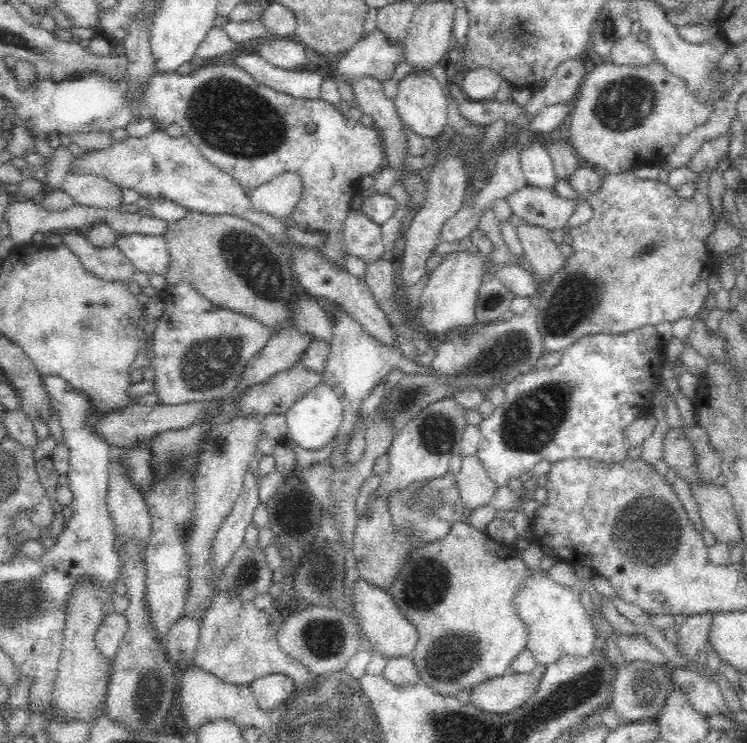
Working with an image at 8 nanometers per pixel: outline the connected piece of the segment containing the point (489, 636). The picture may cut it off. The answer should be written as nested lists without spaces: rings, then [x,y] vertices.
[[[458,520],[443,537],[410,550],[406,562],[394,573],[398,576],[386,588],[386,593],[400,616],[416,627],[417,642],[410,655],[419,680],[442,696],[456,696],[458,692],[470,692],[477,684],[510,673],[510,662],[526,647],[524,624],[513,614],[509,602],[527,568],[520,558],[508,554],[506,546],[494,541],[485,531]]]

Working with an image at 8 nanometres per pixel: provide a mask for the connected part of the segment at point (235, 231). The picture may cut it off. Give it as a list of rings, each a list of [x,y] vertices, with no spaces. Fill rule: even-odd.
[[[188,210],[180,220],[166,222],[162,236],[168,249],[168,264],[164,272],[168,285],[188,283],[216,307],[256,320],[266,329],[296,329],[294,306],[301,296],[301,290],[296,292],[294,288],[296,281],[293,262],[291,256],[283,251],[280,241],[272,238],[263,228],[252,221],[228,213],[213,215]]]

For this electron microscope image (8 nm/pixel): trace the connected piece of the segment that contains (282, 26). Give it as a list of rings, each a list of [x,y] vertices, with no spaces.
[[[272,1],[266,5],[261,18],[266,35],[276,39],[293,38],[297,27],[295,16],[279,2]]]

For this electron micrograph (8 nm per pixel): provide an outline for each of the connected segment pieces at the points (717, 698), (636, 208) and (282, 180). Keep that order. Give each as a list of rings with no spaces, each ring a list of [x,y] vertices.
[[[682,667],[672,668],[669,673],[672,688],[688,697],[688,703],[700,715],[729,714],[718,682]]]
[[[629,171],[618,173],[599,172],[600,180],[584,194],[584,200],[588,203],[588,208],[592,208],[592,216],[588,216],[588,220],[584,220],[584,223],[570,228],[572,253],[568,257],[564,257],[562,264],[560,264],[561,268],[554,270],[551,276],[541,284],[541,292],[532,304],[538,312],[537,324],[544,336],[547,353],[561,353],[574,341],[578,341],[584,336],[591,336],[594,333],[625,333],[644,328],[644,326],[656,327],[665,321],[674,323],[683,317],[694,318],[704,304],[709,292],[708,284],[711,275],[716,269],[714,265],[716,259],[708,246],[714,228],[708,177],[702,177],[699,180],[692,198],[684,198],[676,195],[675,191],[667,183],[660,182],[658,178],[654,180],[640,179]]]
[[[292,173],[276,176],[248,192],[246,197],[255,211],[269,214],[277,220],[290,217],[293,206],[300,200],[300,177]]]

